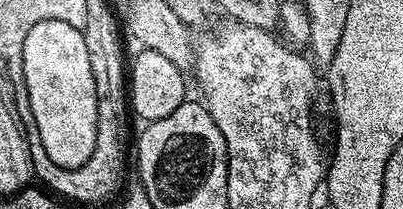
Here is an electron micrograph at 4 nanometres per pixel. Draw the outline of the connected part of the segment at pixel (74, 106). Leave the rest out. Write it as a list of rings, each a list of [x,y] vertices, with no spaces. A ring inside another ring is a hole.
[[[42,18],[32,32],[24,40],[24,80],[28,84],[28,100],[32,104],[32,116],[36,116],[36,128],[40,128],[40,144],[44,144],[44,152],[48,152],[48,160],[60,168],[80,168],[96,148],[96,82],[93,80],[92,67],[88,62],[88,44],[85,33],[72,24],[64,24],[64,20],[48,20]]]

